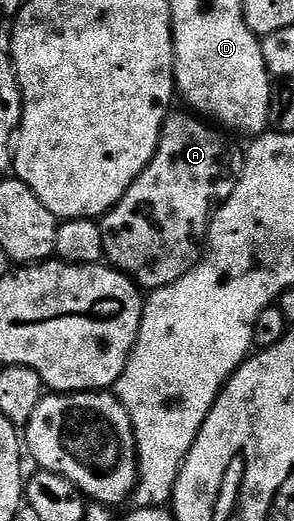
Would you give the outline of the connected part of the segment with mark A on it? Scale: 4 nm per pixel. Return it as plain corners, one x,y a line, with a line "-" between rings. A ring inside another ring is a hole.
169,113
168,119
164,121
160,143
150,164
128,189
126,196
122,196
120,203
99,219
104,258
144,288
174,284
196,267
206,249
208,223
214,207
232,195
244,171
245,151
239,150
227,133
221,132
195,113
176,113

